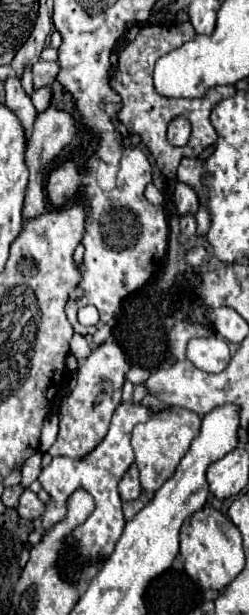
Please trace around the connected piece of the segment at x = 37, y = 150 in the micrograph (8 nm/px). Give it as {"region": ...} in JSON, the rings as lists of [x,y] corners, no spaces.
{"region":[[[50,105],[46,111],[38,113],[36,115],[36,121],[34,121],[34,129],[32,129],[32,135],[28,139],[28,149],[26,149],[26,165],[30,169],[30,183],[28,183],[28,189],[26,189],[26,199],[24,199],[24,221],[44,213],[46,209],[46,193],[44,193],[44,177],[46,177],[46,169],[54,163],[54,159],[60,155],[60,151],[74,143],[78,137],[78,119],[64,111],[64,109],[58,109],[56,105]]]}

